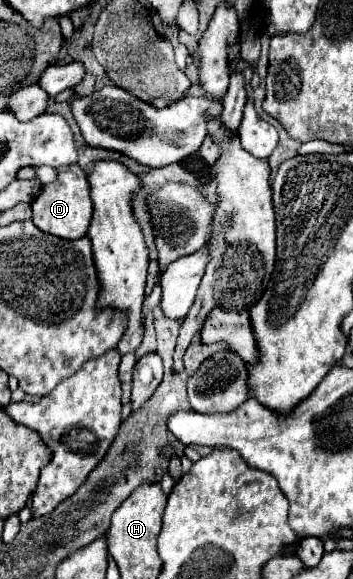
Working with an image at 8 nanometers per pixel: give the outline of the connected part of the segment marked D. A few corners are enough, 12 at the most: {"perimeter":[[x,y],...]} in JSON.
{"perimeter":[[79,164],[31,202],[33,222],[67,240],[87,234],[93,204]]}

